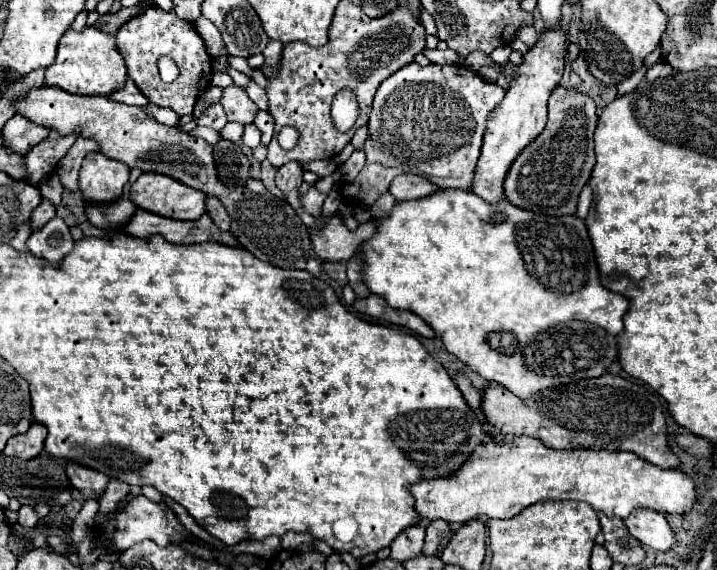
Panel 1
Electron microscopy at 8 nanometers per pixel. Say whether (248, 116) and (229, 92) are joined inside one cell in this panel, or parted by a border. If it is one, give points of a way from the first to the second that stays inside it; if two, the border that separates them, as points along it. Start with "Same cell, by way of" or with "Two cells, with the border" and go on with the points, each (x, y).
Same cell, by way of (235, 107)

